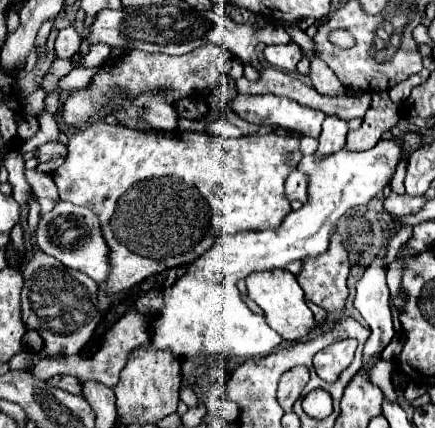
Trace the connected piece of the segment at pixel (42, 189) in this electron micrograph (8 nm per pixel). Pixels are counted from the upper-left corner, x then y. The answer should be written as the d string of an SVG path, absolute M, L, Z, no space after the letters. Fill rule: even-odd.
M26 169L25 180L27 180L27 184L31 186L31 192L33 192L37 198L51 198L51 200L59 202L57 186L55 186L51 174L37 172L36 169Z

